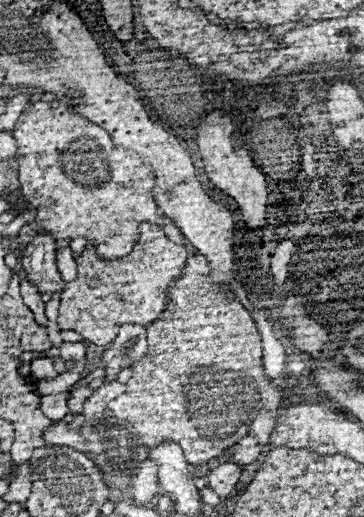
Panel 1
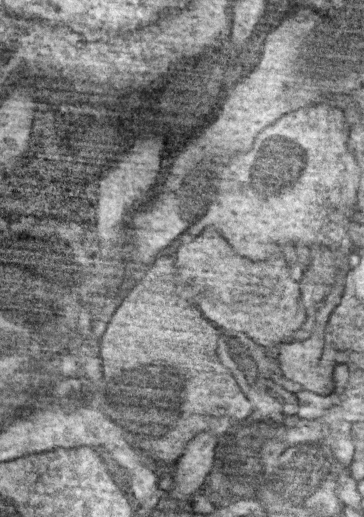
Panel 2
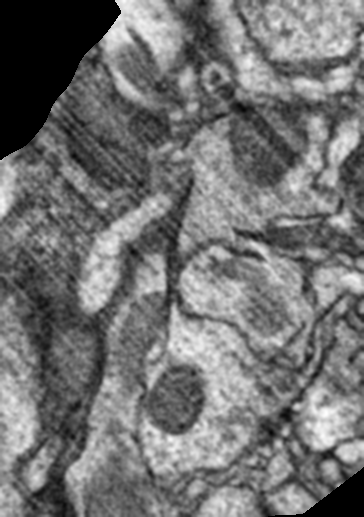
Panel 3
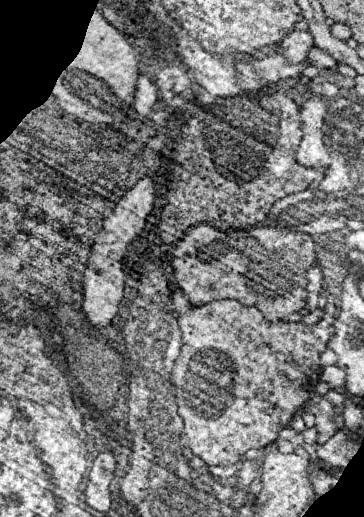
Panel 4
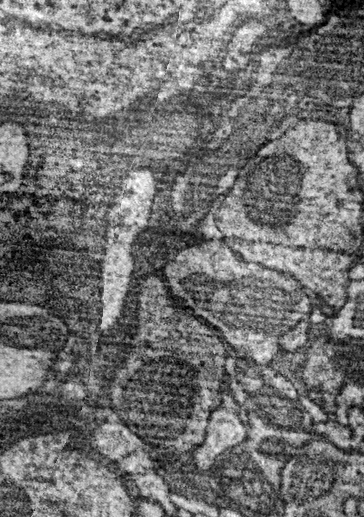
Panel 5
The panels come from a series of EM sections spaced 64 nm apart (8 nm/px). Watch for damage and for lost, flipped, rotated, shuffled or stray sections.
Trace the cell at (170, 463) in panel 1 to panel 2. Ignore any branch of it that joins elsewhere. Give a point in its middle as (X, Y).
(189, 473)

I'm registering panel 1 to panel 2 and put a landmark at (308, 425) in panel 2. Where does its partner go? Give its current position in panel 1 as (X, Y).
(55, 425)

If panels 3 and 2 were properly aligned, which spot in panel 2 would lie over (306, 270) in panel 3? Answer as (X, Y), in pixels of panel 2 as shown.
(278, 349)

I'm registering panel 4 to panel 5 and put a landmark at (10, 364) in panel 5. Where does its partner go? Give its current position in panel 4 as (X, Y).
(109, 63)

